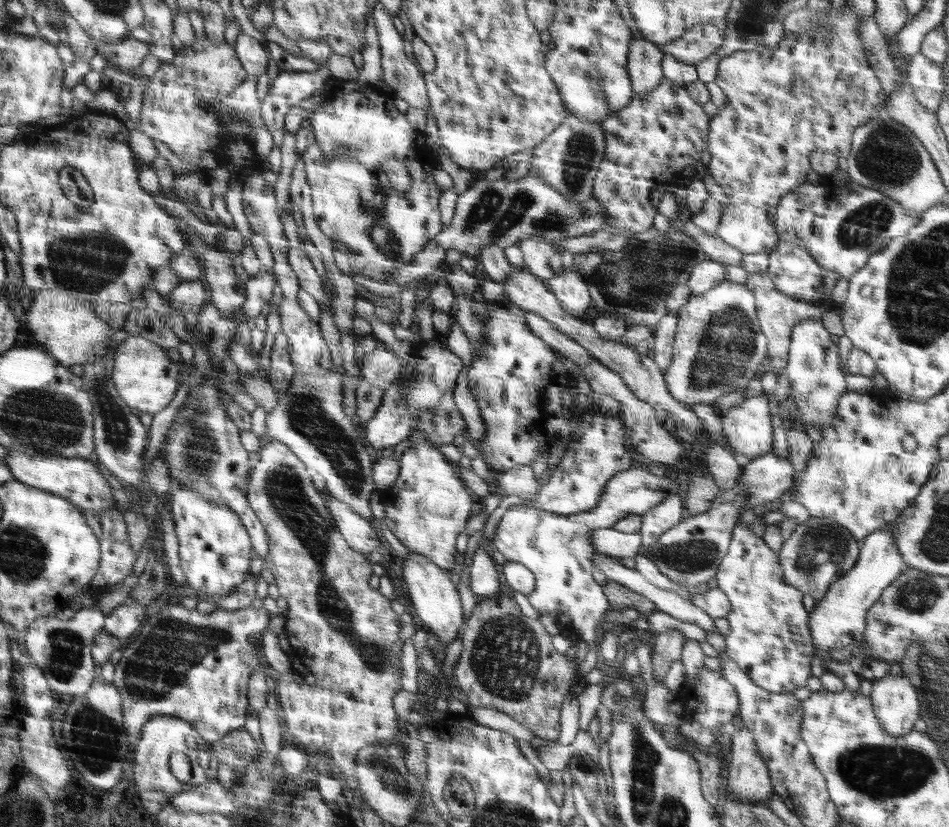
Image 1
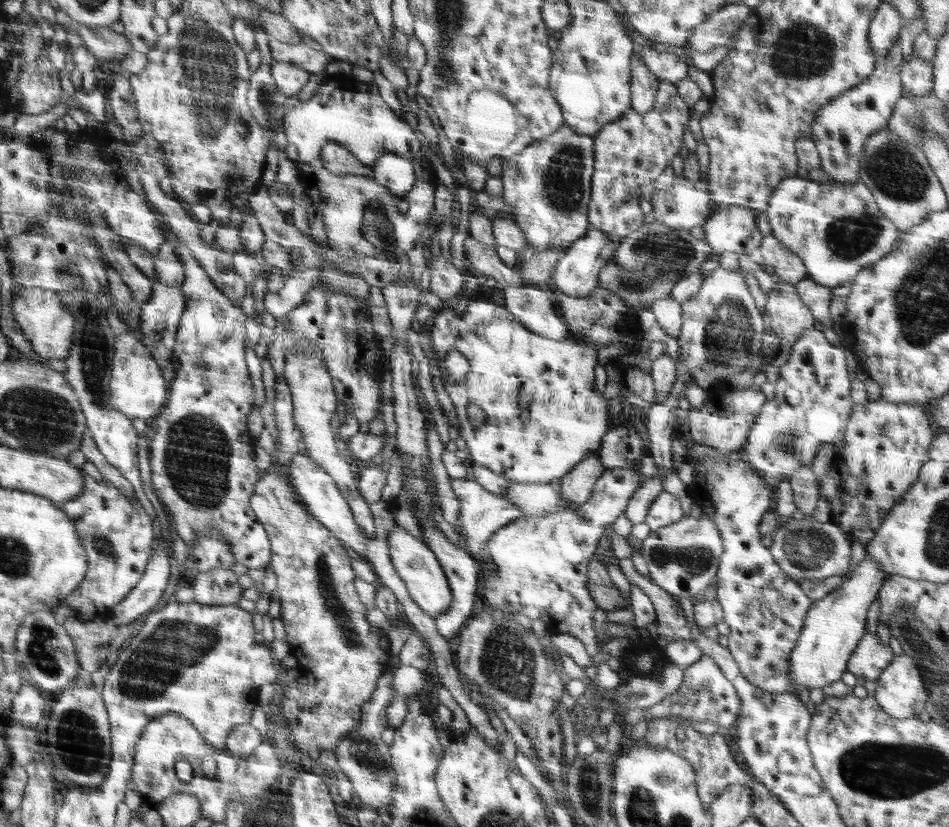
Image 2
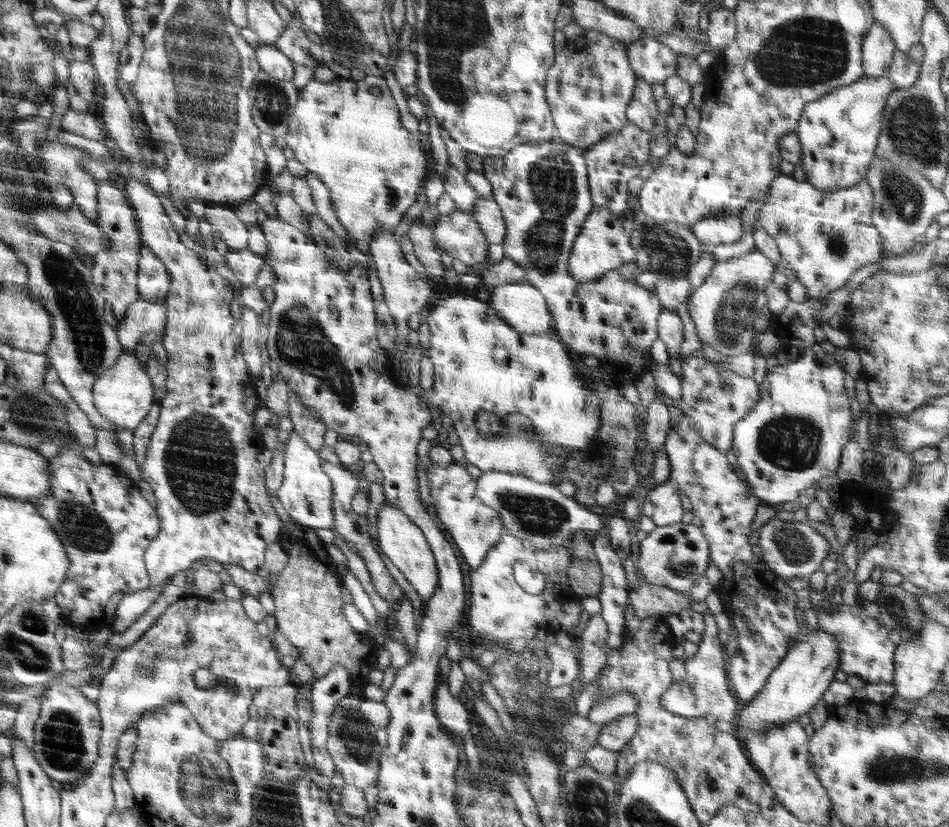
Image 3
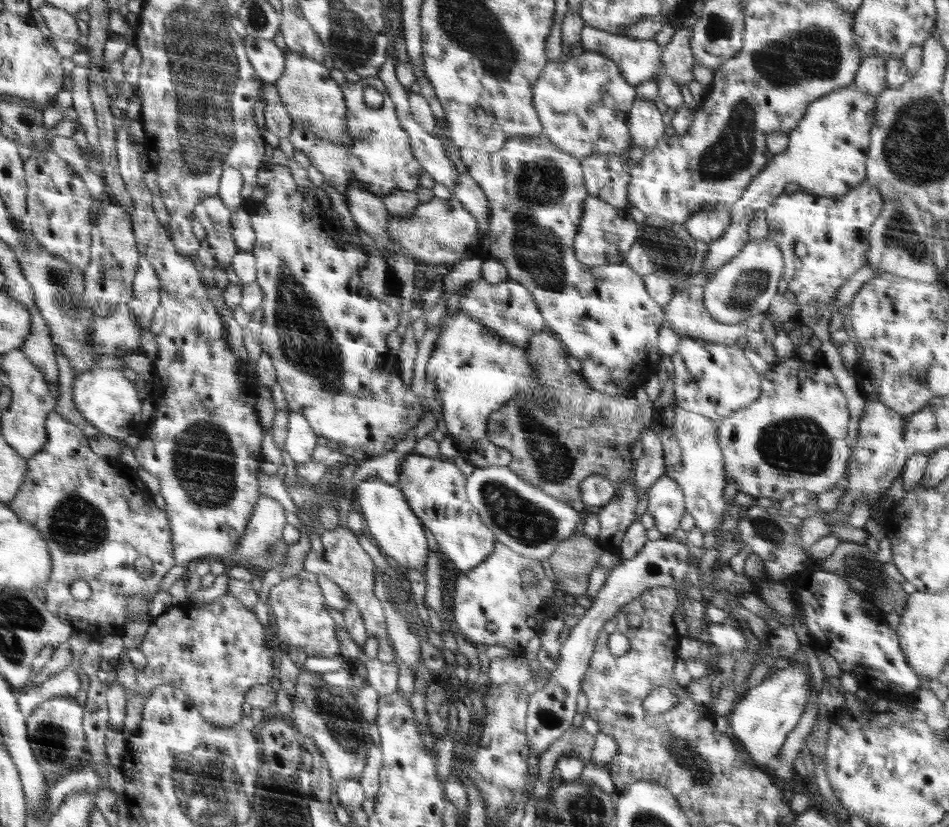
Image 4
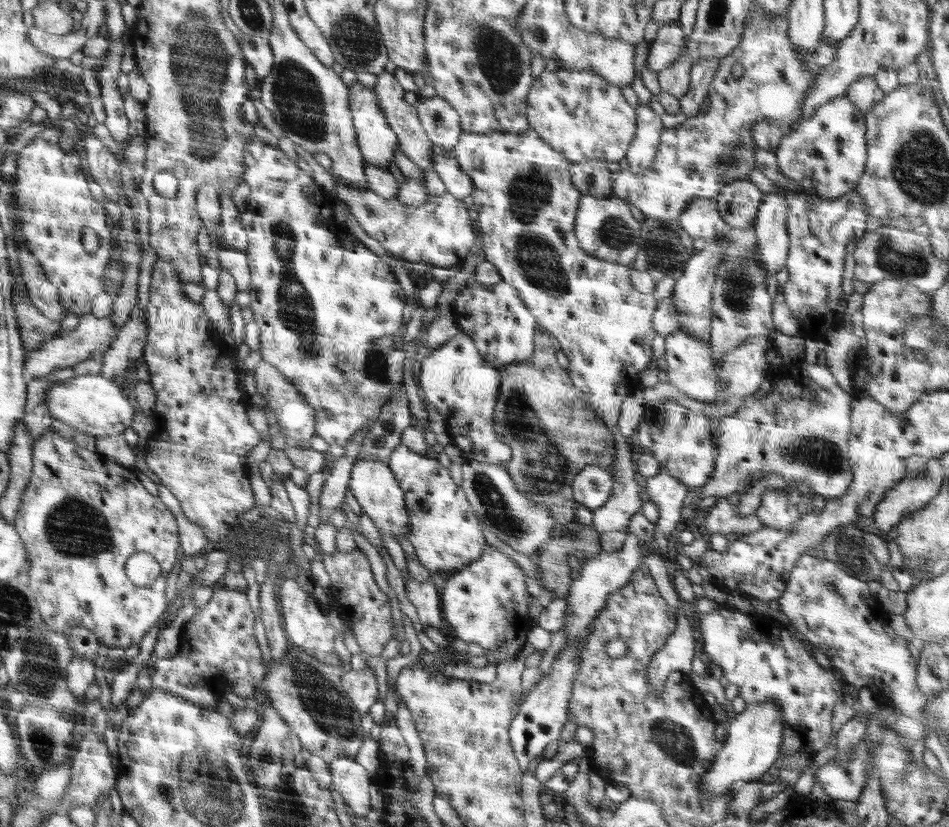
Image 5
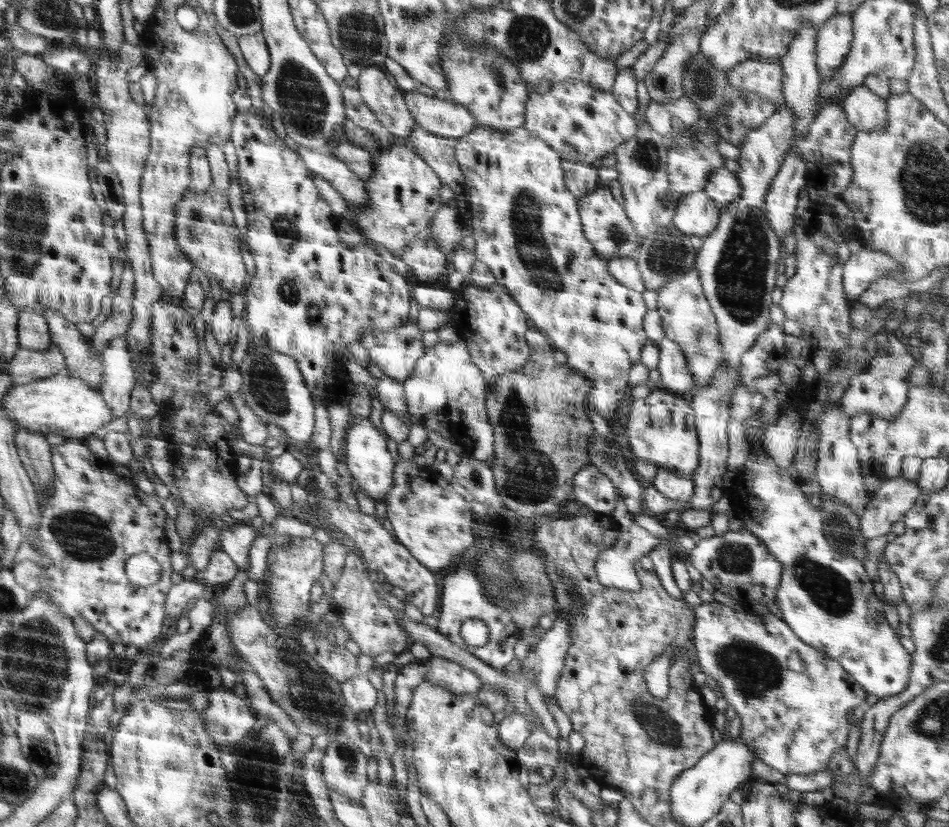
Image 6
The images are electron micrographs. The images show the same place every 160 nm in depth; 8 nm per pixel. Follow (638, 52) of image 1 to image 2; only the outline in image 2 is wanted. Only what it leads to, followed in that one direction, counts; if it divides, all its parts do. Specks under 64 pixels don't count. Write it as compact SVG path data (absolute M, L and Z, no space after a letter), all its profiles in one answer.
M636 45L635 50L631 56L631 108L644 114L652 110L661 81L655 78L639 59L639 46Z

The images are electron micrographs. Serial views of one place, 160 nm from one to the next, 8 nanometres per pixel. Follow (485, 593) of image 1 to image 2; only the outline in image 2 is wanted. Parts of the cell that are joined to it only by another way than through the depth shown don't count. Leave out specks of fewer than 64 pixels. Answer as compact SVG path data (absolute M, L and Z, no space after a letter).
M424 519L421 522L421 529L428 548L436 555L442 570L445 572L452 593L452 600L448 608L434 618L438 635L447 642L454 635L458 635L460 630L466 625L466 621L471 618L470 614L472 614L472 607L476 600L478 576L484 571L484 567L480 566L480 563L478 563L479 559L473 558L464 547L450 543L444 533L438 528L437 523L432 519Z

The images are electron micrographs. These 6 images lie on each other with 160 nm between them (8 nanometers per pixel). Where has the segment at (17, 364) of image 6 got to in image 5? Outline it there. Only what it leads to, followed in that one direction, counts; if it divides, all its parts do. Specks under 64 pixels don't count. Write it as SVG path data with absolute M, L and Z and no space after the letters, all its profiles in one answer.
M83 314L79 317L79 325L76 329L56 334L51 339L45 340L39 349L32 351L25 363L25 369L32 375L32 378L42 378L55 370L77 365L79 362L92 356L94 351L100 351L102 356L109 349L109 344L115 340L119 329L108 318L97 318L90 314Z

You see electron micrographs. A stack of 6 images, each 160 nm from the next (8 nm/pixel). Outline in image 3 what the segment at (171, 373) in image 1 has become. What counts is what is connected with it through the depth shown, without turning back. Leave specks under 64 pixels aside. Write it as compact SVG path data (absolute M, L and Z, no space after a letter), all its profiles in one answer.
M122 352L115 366L103 372L94 384L94 403L99 413L121 430L134 430L154 404L155 387L133 352Z

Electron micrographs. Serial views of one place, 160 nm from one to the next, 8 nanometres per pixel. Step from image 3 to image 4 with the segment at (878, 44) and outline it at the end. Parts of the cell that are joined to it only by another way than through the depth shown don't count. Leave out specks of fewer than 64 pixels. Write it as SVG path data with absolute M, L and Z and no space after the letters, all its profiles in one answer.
M879 56L862 57L852 84L858 90L877 97L887 87L885 62L885 58Z

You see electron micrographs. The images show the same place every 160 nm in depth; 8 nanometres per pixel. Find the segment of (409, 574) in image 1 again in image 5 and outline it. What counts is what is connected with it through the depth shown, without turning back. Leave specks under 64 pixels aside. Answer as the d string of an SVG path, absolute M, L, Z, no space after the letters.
M364 457L353 464L349 480L349 490L356 497L361 510L372 519L375 526L383 530L388 536L396 539L398 536L406 536L408 513L405 507L404 491L399 487L398 481L391 471L387 461Z

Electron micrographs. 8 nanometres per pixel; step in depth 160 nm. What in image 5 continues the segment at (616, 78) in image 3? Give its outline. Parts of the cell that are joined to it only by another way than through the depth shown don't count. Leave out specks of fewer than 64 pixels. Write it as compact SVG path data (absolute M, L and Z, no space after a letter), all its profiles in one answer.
M560 68L557 71L542 71L540 77L532 83L527 96L527 119L528 128L535 130L544 143L548 144L556 152L562 154L564 158L572 163L582 163L590 160L602 160L608 164L615 166L620 160L626 157L627 150L635 137L637 114L635 109L628 104L628 101L622 96L621 87L614 86L604 80L595 72L586 72L585 70L572 70L568 68Z

